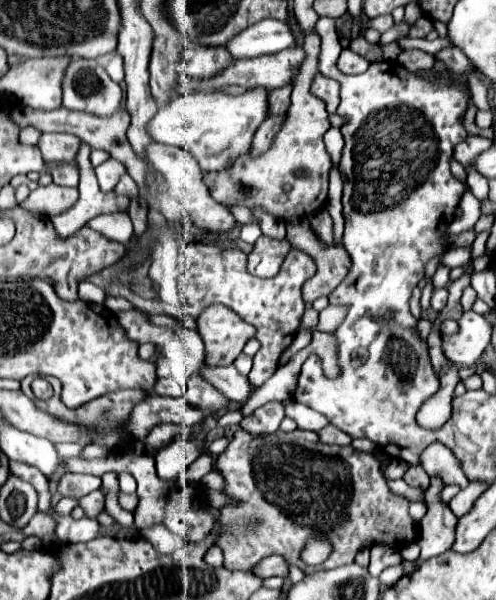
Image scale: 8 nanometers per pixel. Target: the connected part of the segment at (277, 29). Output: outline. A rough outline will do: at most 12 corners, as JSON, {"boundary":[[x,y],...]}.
{"boundary":[[265,19],[227,43],[231,57],[279,53],[295,43],[289,23]]}

